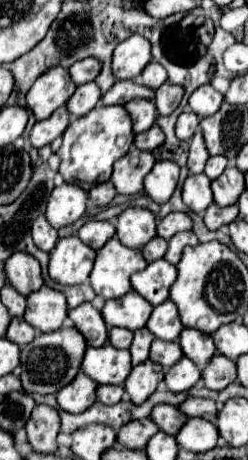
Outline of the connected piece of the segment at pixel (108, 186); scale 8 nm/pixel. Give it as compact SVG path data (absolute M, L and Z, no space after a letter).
M112 181L98 183L98 185L94 185L94 187L88 191L88 199L90 199L96 207L108 205L108 203L114 199L114 195L116 195L116 191L114 191Z

